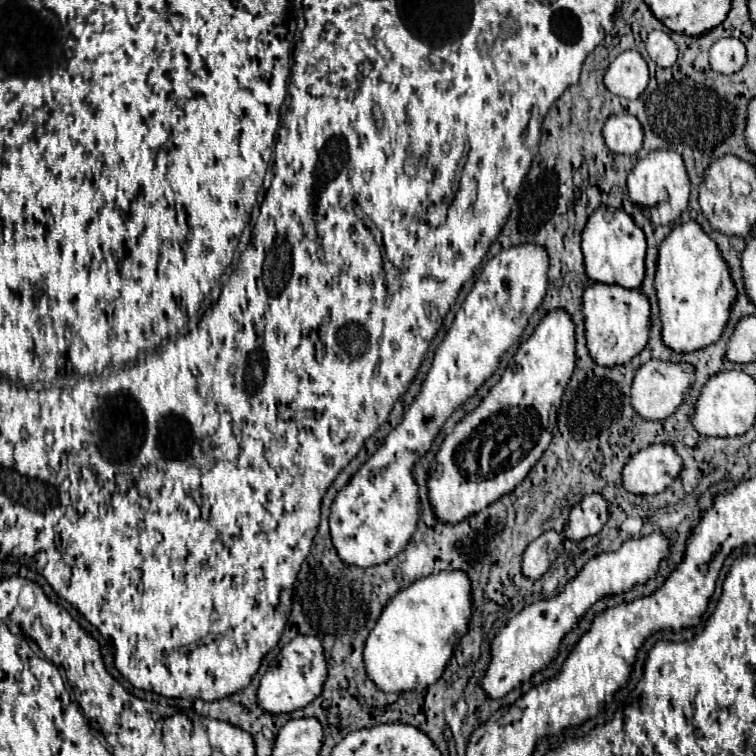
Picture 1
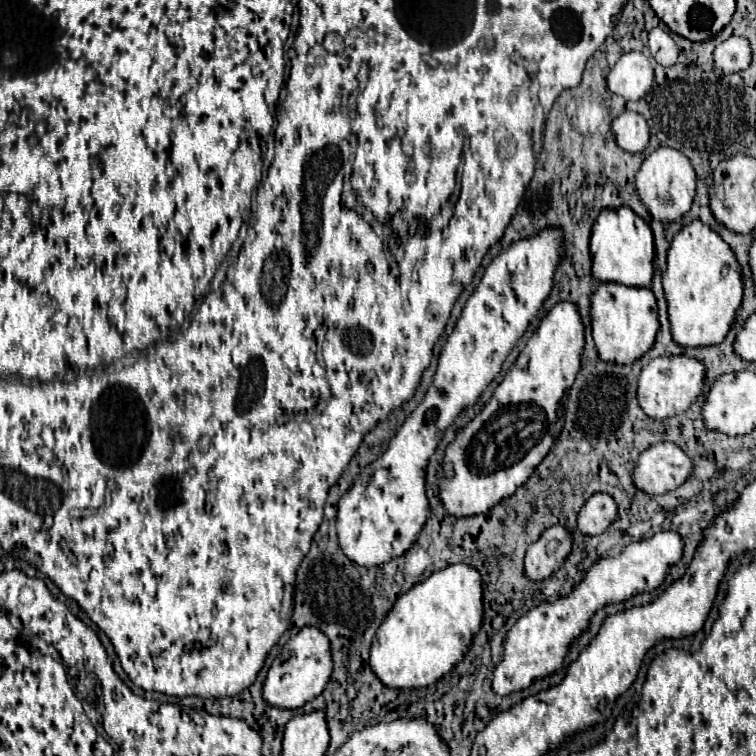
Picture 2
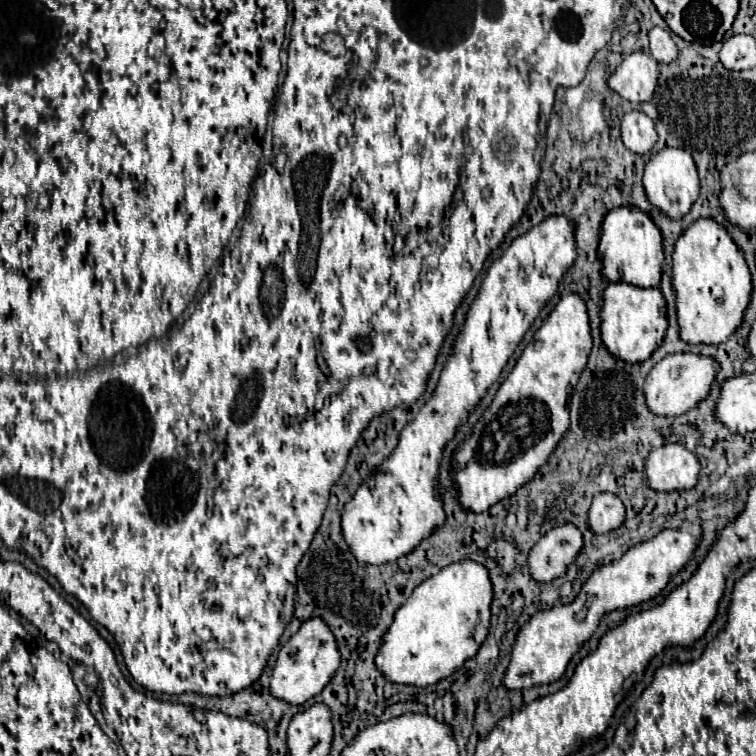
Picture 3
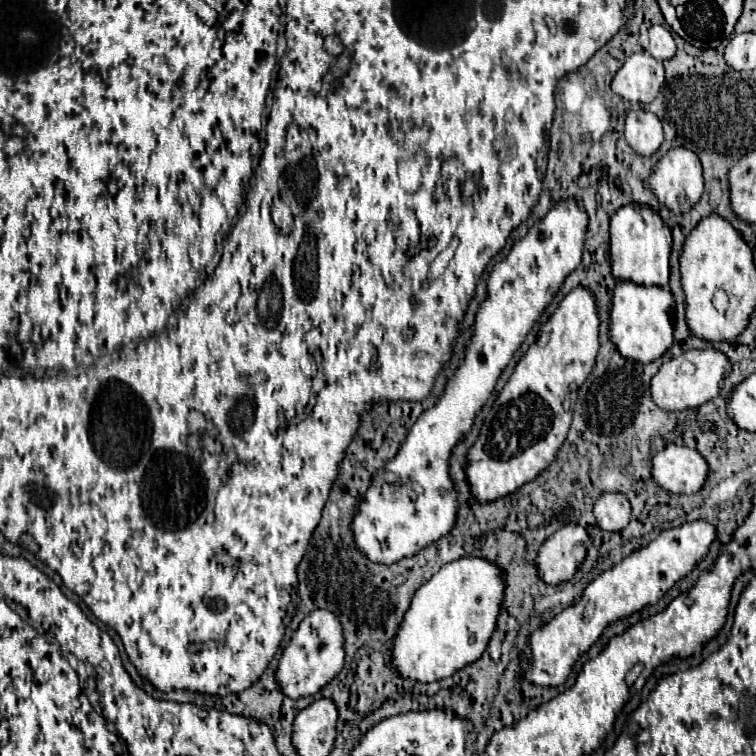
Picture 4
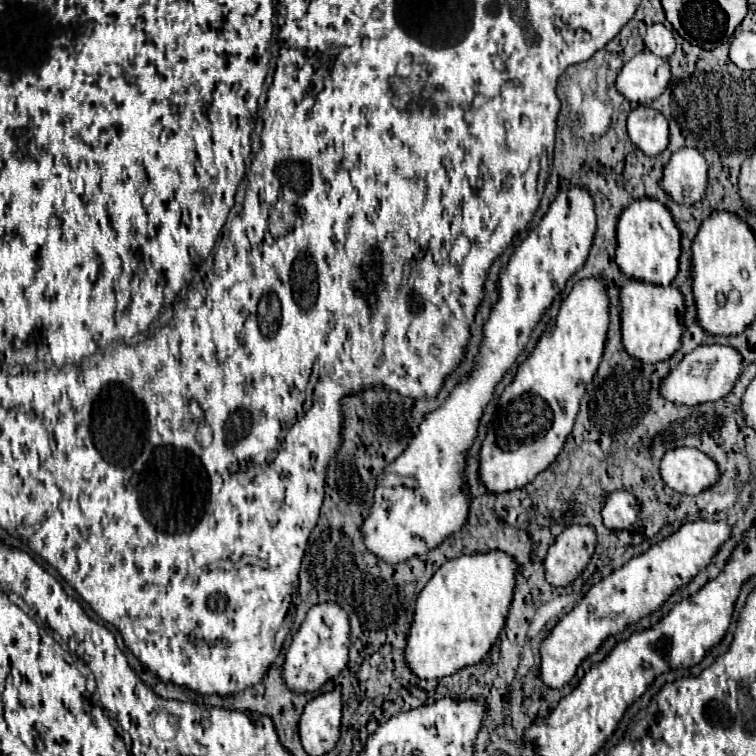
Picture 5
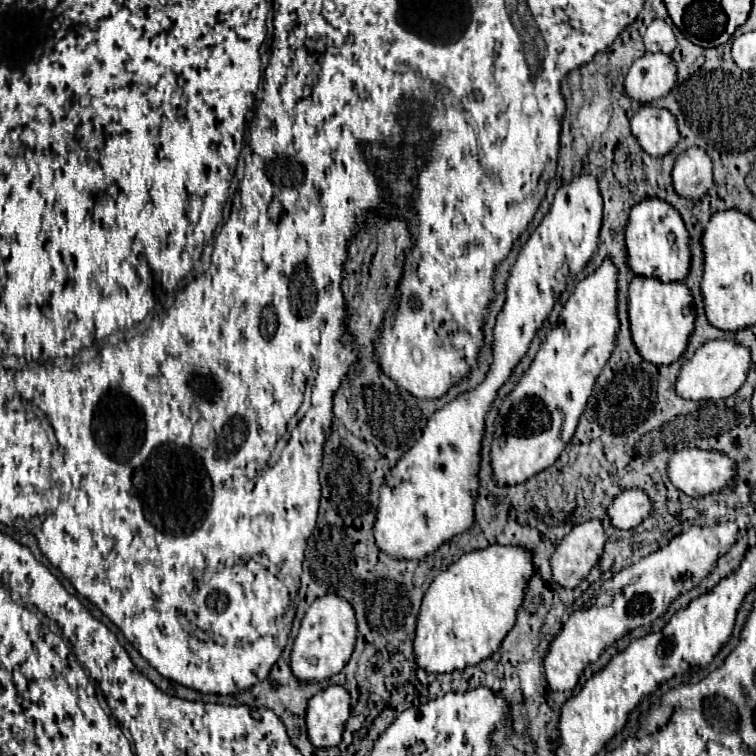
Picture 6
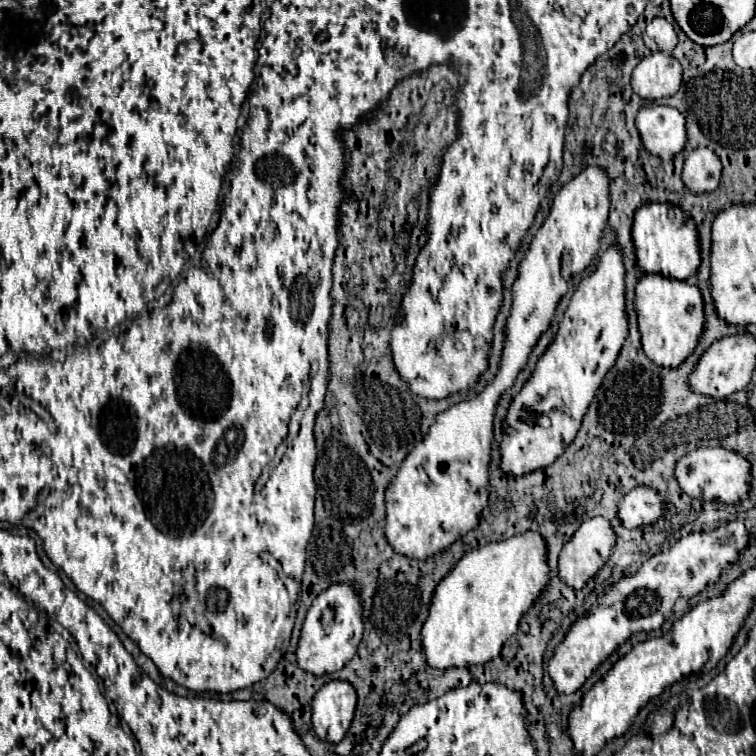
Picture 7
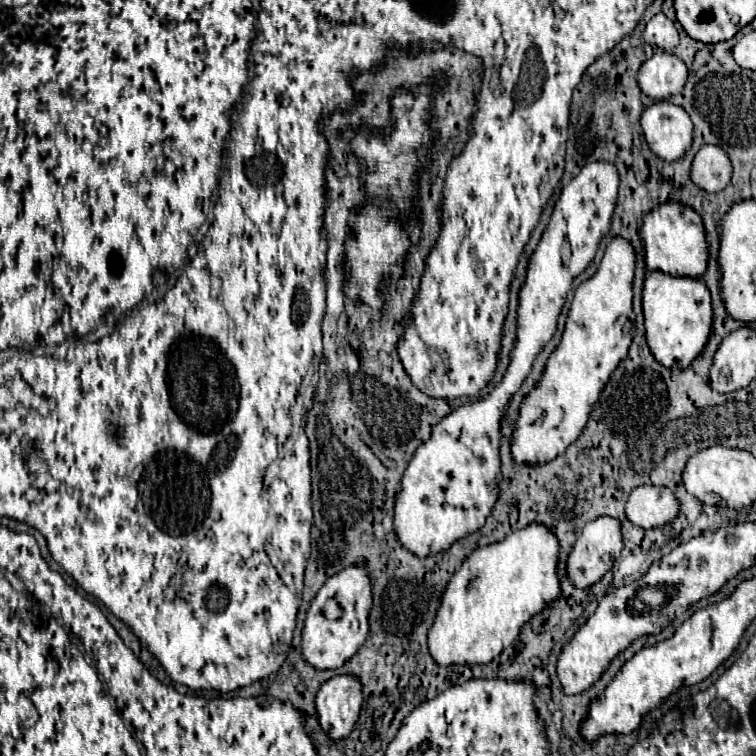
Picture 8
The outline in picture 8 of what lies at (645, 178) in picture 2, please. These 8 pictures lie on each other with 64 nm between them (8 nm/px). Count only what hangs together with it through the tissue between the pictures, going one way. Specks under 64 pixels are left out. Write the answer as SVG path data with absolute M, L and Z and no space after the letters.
M702 146L690 166L690 180L706 190L720 192L730 182L730 160L718 146Z

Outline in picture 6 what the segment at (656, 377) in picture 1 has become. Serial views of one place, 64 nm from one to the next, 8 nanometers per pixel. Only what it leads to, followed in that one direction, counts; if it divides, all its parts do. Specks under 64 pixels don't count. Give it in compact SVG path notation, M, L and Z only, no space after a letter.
M714 340L702 344L690 360L686 360L680 368L680 374L674 384L674 392L684 396L684 400L722 400L732 396L746 380L750 368L750 352L728 340Z

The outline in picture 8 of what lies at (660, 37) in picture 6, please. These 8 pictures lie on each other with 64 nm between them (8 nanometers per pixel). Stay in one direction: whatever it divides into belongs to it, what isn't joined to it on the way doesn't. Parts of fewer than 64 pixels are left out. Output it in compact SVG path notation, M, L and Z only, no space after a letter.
M656 14L644 30L644 40L652 48L660 48L666 52L672 52L678 46L678 30L672 20L668 20L664 14Z

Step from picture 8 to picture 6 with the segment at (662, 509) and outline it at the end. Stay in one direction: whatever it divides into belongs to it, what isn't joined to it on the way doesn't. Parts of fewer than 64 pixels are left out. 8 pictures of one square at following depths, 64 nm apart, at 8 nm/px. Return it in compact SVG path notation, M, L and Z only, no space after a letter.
M624 490L608 506L608 518L614 528L636 528L648 514L652 506L642 490Z

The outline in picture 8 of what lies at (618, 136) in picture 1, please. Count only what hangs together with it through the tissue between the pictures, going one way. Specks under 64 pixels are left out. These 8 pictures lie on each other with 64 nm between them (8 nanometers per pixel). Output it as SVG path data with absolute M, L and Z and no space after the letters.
M656 102L642 112L640 126L648 148L662 160L672 162L692 146L692 120L684 108Z

